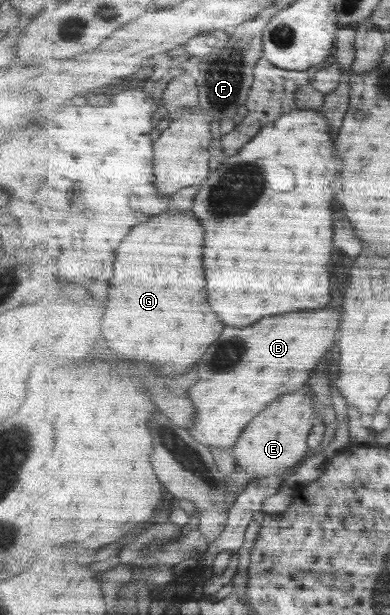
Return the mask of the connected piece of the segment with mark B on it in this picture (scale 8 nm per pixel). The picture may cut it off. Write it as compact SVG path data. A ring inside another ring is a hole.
M322 309L322 311L308 311L298 315L280 315L274 319L264 319L254 327L226 327L222 339L210 347L204 359L197 363L196 372L200 379L192 391L188 391L194 405L196 405L196 421L190 425L188 433L192 433L200 443L206 447L230 449L237 445L245 429L256 419L262 411L274 403L274 399L282 397L284 393L302 389L316 369L318 361L326 355L332 355L332 347L341 339L338 335L340 323L340 309Z

